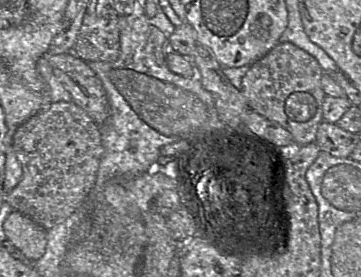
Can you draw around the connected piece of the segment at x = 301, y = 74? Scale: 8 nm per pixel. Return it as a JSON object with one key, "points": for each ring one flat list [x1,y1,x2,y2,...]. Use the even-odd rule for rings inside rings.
{"points":[[280,42,250,65,242,79,240,91,250,109,280,124,291,134,296,144,305,145,315,142,318,126,323,121,322,102,326,96,321,86,323,74,323,69,312,55,290,42]]}

